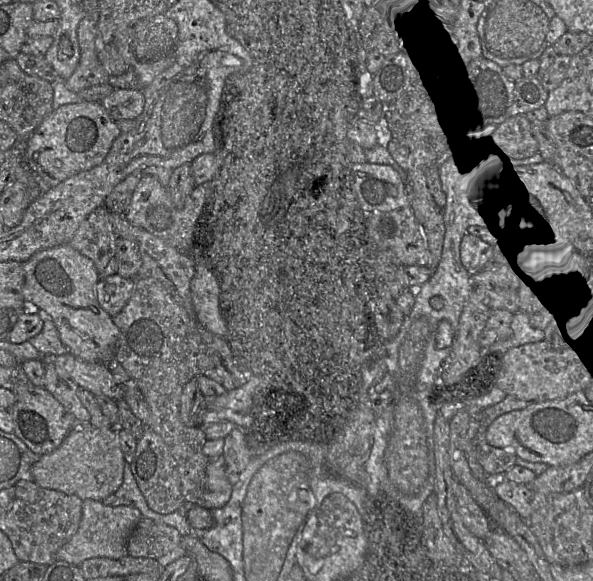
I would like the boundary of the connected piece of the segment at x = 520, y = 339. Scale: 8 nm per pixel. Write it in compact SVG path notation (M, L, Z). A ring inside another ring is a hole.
M527 312L514 314L511 327L512 335L506 339L498 339L489 348L484 349L484 357L490 352L504 354L511 348L544 341L546 338L546 329L532 327Z

